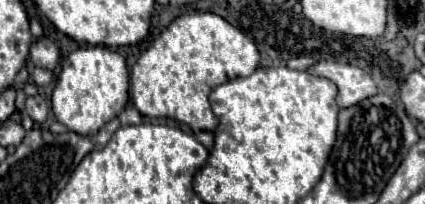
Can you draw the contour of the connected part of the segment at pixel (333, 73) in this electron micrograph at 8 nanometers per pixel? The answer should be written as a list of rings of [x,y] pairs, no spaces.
[[[320,61],[308,73],[326,77],[336,83],[338,87],[336,103],[340,109],[352,107],[360,103],[362,99],[368,99],[378,93],[374,79],[368,73],[364,73],[360,67],[354,67],[354,65],[342,65],[336,61]]]

